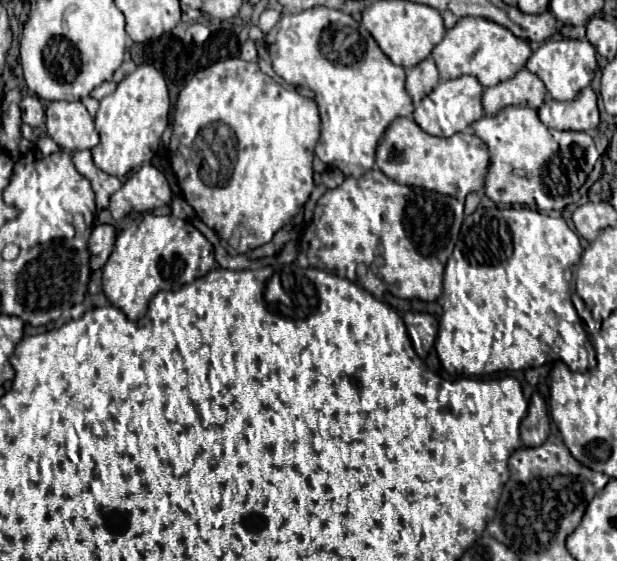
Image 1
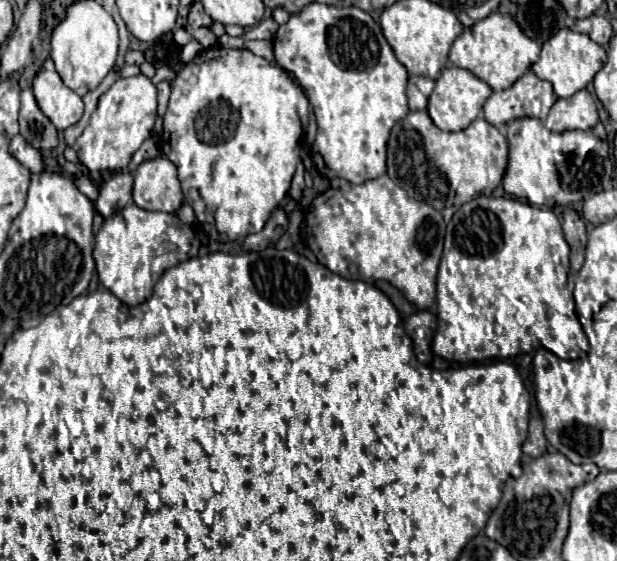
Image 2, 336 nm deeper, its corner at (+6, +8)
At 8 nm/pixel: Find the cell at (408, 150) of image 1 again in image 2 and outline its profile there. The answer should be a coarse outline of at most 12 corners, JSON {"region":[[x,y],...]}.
{"region":[[428,112],[396,122],[388,176],[444,210],[492,194],[506,136],[476,118],[444,132]]}

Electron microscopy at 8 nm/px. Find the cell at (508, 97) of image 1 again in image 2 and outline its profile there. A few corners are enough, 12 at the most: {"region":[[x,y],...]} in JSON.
{"region":[[526,72],[494,92],[484,118],[504,126],[516,118],[544,120],[554,102],[550,82]]}

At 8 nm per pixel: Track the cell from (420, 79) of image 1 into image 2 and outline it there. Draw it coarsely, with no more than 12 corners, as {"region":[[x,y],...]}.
{"region":[[410,76],[410,112],[426,110],[434,80]]}

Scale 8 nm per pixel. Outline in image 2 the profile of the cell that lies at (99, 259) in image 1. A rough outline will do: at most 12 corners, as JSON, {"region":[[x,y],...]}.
{"region":[[132,172],[114,174],[96,200],[104,218],[132,202]]}

